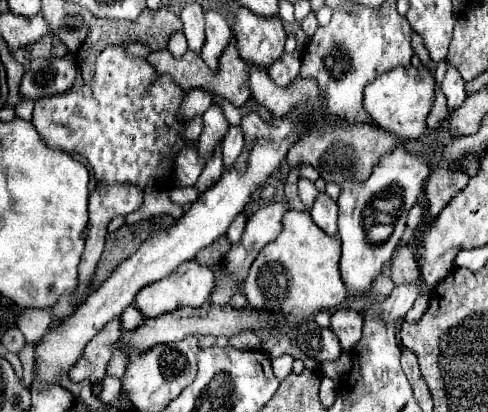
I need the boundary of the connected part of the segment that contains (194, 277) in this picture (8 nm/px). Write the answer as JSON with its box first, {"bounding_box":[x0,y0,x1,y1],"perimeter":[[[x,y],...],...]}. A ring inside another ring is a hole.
{"bounding_box":[134,260,214,318],"perimeter":[[[190,260],[188,264],[182,264],[180,268],[176,268],[176,272],[164,276],[162,280],[144,286],[136,294],[134,306],[148,318],[154,318],[154,316],[160,316],[160,314],[168,314],[168,312],[174,312],[174,310],[184,308],[184,306],[198,308],[210,298],[212,288],[214,288],[214,270],[200,266],[196,260]]]}

